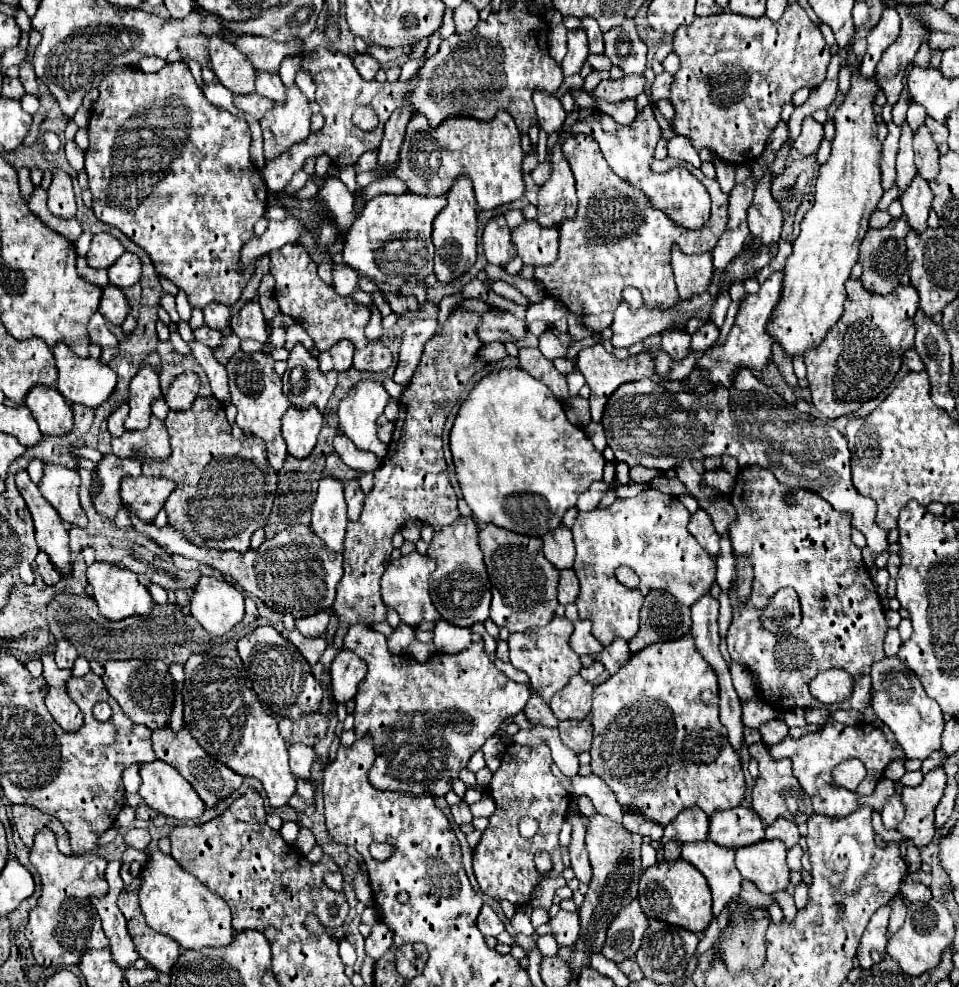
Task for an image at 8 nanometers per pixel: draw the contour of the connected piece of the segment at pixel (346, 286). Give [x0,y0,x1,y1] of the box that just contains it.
[334,255,360,295]

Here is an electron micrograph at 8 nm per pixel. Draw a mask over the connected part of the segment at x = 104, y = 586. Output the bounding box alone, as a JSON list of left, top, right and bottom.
[86,561,154,621]

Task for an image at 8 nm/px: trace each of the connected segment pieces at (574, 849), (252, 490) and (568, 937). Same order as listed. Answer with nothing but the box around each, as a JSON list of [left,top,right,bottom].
[[566,811,592,883],[142,397,276,553],[550,911,580,945]]

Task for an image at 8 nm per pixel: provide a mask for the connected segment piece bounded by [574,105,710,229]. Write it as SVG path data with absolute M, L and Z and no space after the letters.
M648 105L644 111L638 111L636 119L630 125L620 125L616 123L610 115L594 110L588 117L578 119L574 123L574 133L584 133L590 135L592 139L598 141L608 165L626 181L632 185L640 187L646 191L646 195L656 203L656 207L668 211L668 217L682 227L702 227L708 221L710 215L710 195L706 187L688 171L688 169L670 169L666 173L654 173L652 163L654 163L654 147L658 139L662 137L660 125L654 117L652 107Z

